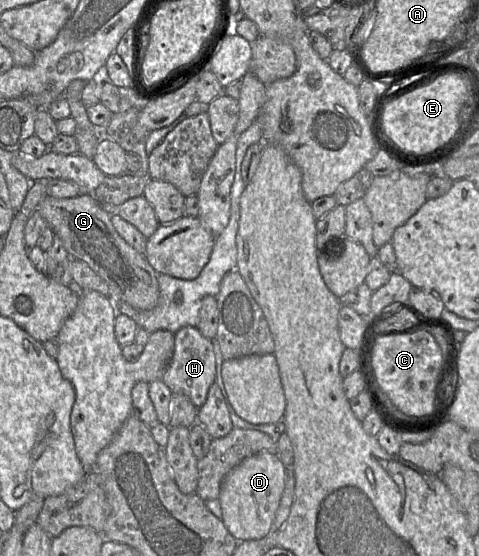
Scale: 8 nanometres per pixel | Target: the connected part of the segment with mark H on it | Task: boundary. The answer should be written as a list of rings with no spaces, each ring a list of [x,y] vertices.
[[[194,326],[182,327],[174,336],[173,356],[162,381],[169,387],[172,394],[181,393],[185,395],[193,405],[199,408],[205,403],[208,390],[215,383],[216,362],[212,341],[204,337]]]

